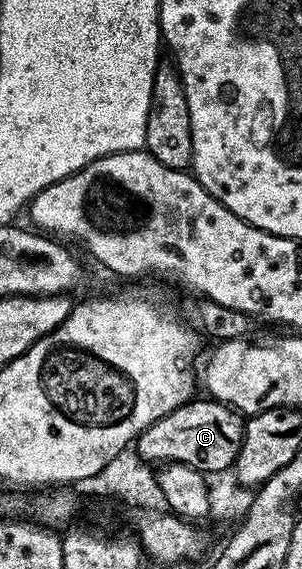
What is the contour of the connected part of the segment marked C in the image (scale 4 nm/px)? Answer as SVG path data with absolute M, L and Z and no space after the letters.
M195 397L190 402L172 409L172 413L168 413L168 417L160 417L160 421L156 421L148 429L144 429L144 433L136 440L136 448L139 457L151 465L187 463L188 466L203 473L210 473L210 471L229 472L240 453L245 428L243 416L239 415L234 408L226 406L225 403L218 403L209 397Z

